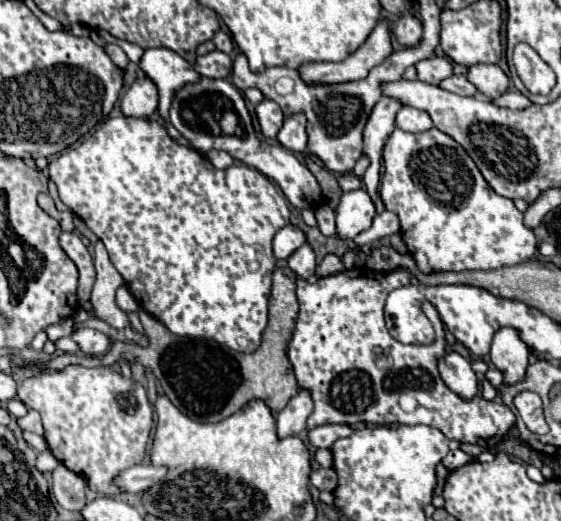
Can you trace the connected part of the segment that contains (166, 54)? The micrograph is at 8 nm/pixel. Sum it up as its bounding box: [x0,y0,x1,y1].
[139,47,201,145]

